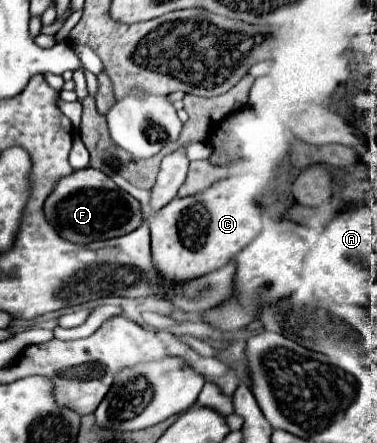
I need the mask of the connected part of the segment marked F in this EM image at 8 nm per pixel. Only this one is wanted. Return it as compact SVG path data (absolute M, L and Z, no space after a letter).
M81 168L63 176L47 196L43 212L45 220L57 230L57 234L73 244L117 238L141 226L139 202L131 194L125 194L125 190L121 190L107 174L95 168Z

